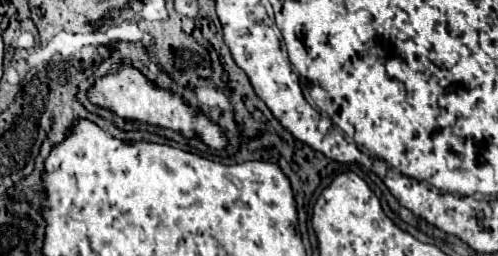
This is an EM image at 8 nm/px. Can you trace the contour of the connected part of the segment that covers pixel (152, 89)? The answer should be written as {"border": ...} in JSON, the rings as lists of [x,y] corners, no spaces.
{"border":[[[121,66],[115,74],[107,74],[107,76],[99,78],[97,84],[89,90],[89,96],[91,96],[93,104],[105,106],[105,108],[117,112],[121,118],[133,118],[133,120],[139,120],[139,122],[147,122],[147,124],[157,124],[157,126],[163,126],[163,128],[179,130],[183,136],[199,136],[205,144],[209,144],[211,148],[217,148],[217,150],[225,148],[225,144],[227,144],[225,134],[217,124],[213,124],[201,112],[189,108],[183,102],[181,96],[175,96],[175,94],[151,84],[133,66]]]}

